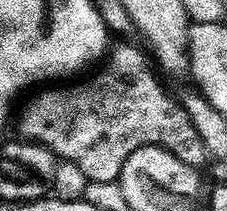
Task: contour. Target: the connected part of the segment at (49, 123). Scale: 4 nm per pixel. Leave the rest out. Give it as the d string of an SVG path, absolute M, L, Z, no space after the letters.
M119 41L116 47L114 44L101 65L83 77L88 79L63 81L36 90L19 115L18 134L31 143L45 145L60 160L73 161L92 184L114 184L129 153L145 145L164 147L185 165L203 169L209 156L205 141L189 121L189 113L176 96L174 99L163 88L155 76L156 68L151 68L143 56L144 48L127 42L131 41Z

